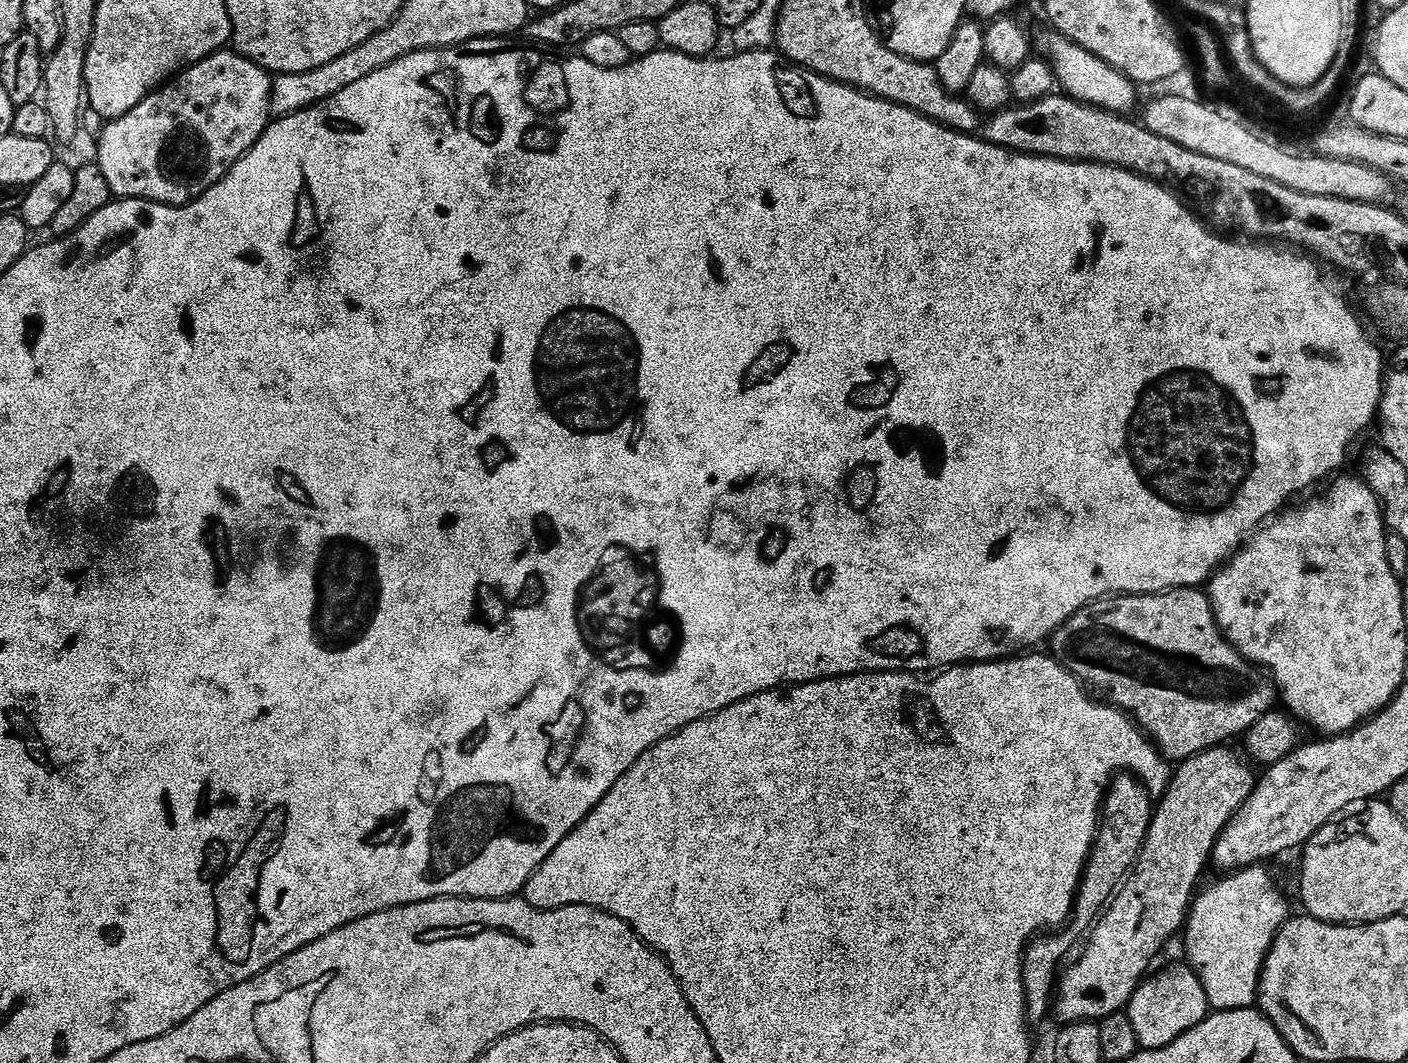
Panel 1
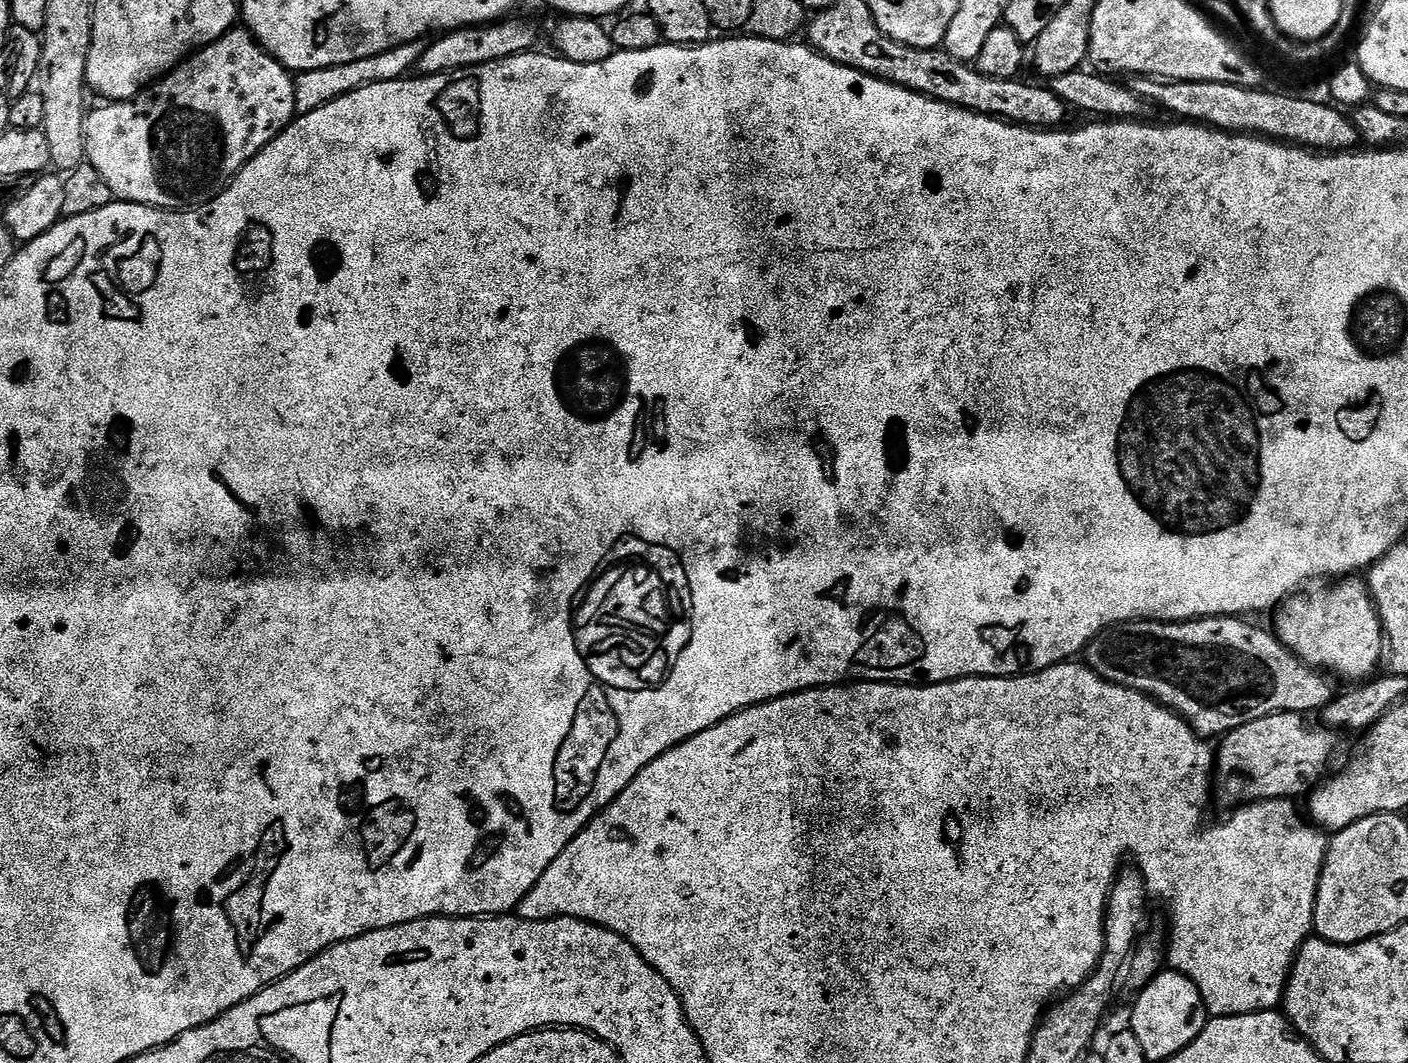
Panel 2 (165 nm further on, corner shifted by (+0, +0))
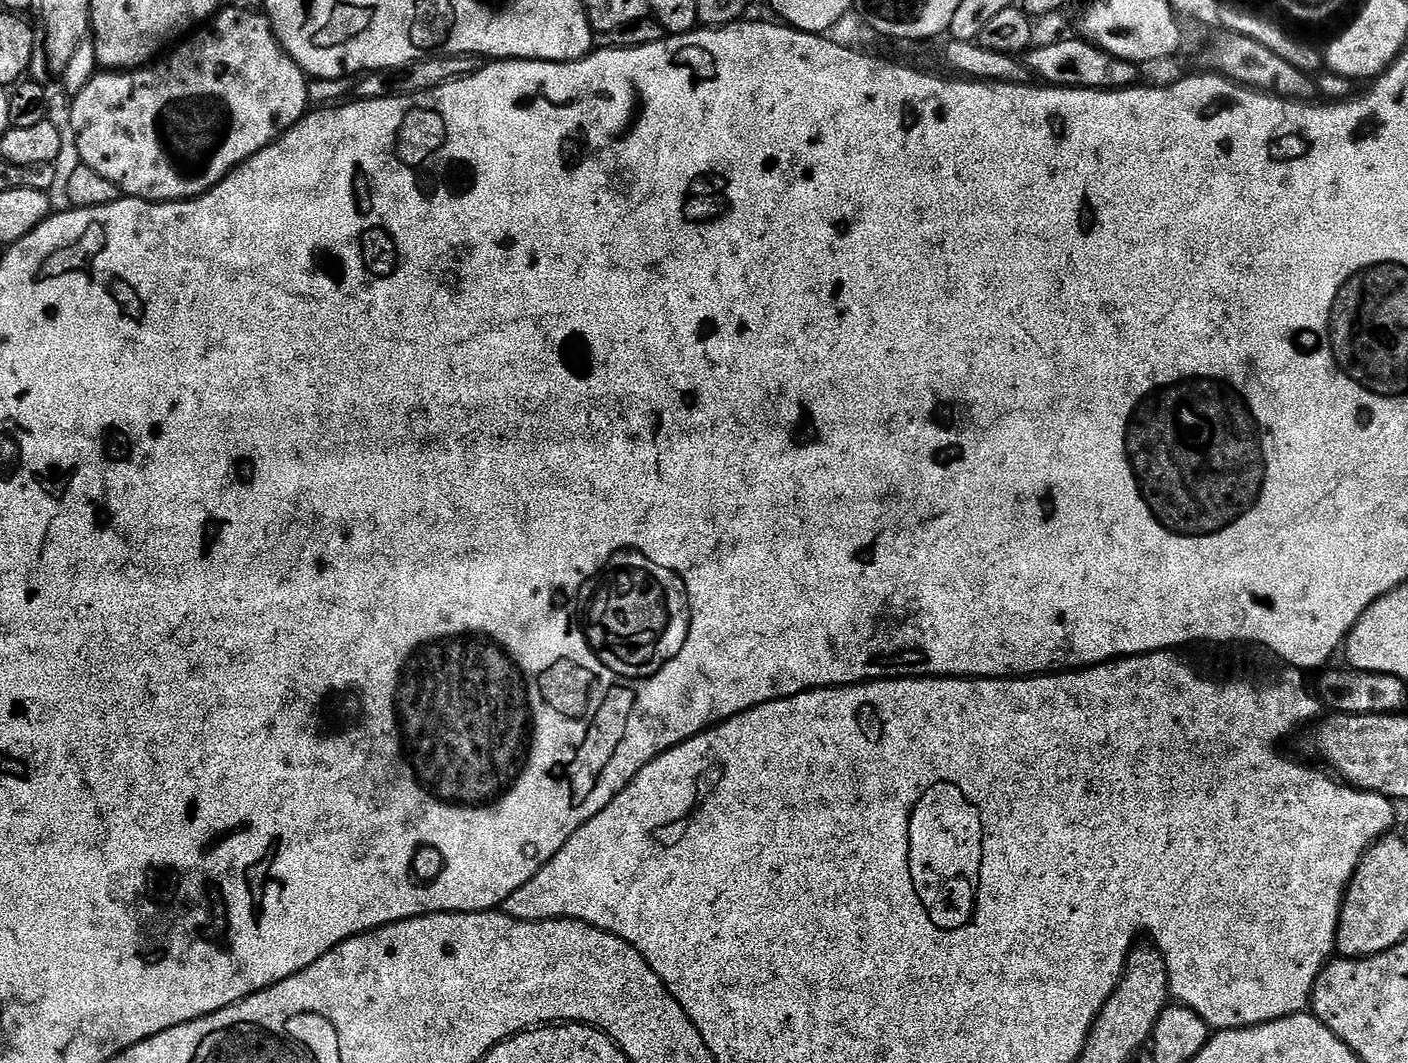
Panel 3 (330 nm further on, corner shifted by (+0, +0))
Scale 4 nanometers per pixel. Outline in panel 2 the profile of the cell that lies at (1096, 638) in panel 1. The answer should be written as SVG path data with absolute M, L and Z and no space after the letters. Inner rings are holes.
M1203 616L1201 620L1182 620L1179 622L1165 622L1162 620L1129 620L1128 623L1113 626L1106 632L1101 632L1099 636L1093 638L1092 643L1086 649L1086 663L1093 668L1103 680L1109 680L1115 684L1121 684L1127 688L1138 690L1142 694L1159 700L1166 708L1177 712L1191 724L1197 736L1201 738L1223 737L1224 733L1234 730L1238 726L1246 726L1246 722L1254 722L1254 718L1266 718L1275 712L1298 712L1301 714L1314 714L1330 703L1334 695L1334 689L1327 675L1321 674L1317 669L1311 668L1308 664L1303 664L1296 655L1284 645L1271 631L1259 628L1256 624L1251 624L1251 619L1238 616Z

